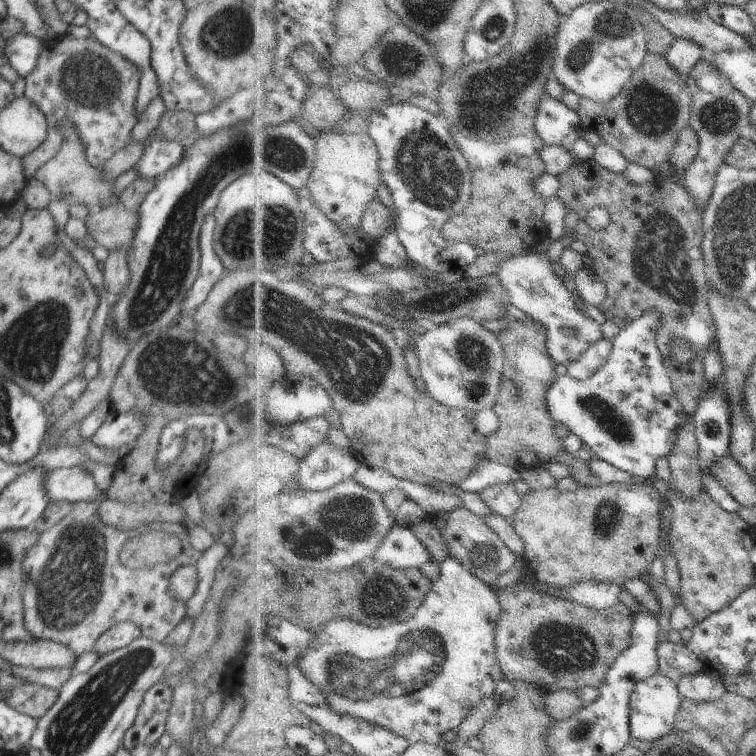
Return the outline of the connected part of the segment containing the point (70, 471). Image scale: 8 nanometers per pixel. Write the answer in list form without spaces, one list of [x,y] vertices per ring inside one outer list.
[[[60,465],[44,476],[46,494],[51,502],[66,501],[71,504],[92,502],[96,498],[106,500],[105,492],[101,491],[84,466]]]

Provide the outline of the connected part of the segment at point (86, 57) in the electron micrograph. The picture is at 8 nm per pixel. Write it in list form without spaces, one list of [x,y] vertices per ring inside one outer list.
[[[56,36],[44,43],[34,70],[25,77],[25,96],[34,102],[47,120],[47,137],[35,151],[21,158],[24,176],[29,179],[62,146],[60,122],[72,122],[91,165],[104,164],[122,146],[132,142],[141,72],[136,65],[102,46],[96,38]]]

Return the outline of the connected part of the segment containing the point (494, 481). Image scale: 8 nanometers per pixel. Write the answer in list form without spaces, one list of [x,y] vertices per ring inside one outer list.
[[[484,458],[478,470],[468,477],[458,488],[463,492],[476,492],[482,494],[486,488],[500,484],[512,484],[520,480],[520,469],[494,462],[491,458]]]

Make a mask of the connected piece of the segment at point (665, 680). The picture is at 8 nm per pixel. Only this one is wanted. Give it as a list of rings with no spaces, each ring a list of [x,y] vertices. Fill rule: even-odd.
[[[657,673],[638,684],[631,702],[631,732],[634,738],[657,741],[676,729],[679,712],[685,701],[679,689],[679,682]]]

